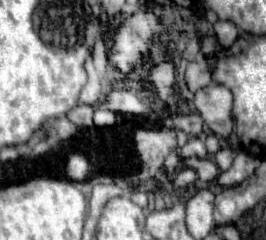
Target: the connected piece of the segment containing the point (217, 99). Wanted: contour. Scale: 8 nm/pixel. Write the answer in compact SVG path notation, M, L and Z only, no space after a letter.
M210 84L196 92L196 110L210 132L214 132L218 138L228 138L234 130L232 120L232 92L222 84Z

